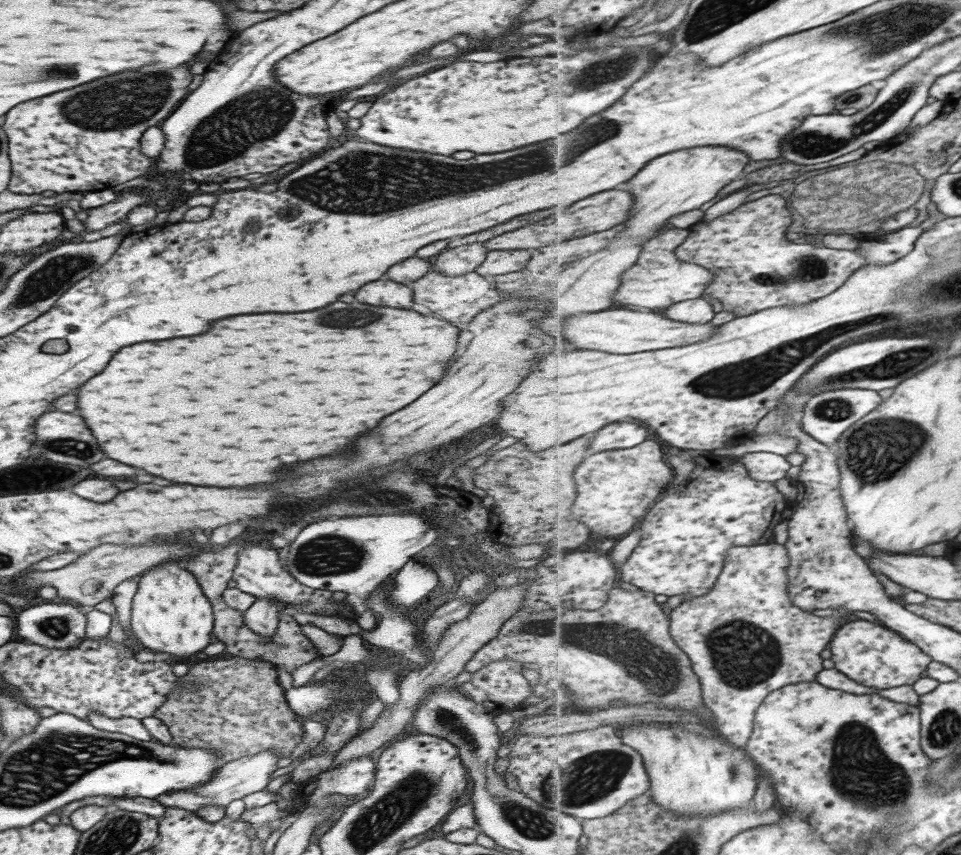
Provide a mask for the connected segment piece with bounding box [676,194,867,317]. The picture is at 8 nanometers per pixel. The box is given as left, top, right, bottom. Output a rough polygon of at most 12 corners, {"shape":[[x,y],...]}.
{"shape":[[765,195],[697,222],[676,250],[737,316],[833,294],[858,249],[787,240]]}

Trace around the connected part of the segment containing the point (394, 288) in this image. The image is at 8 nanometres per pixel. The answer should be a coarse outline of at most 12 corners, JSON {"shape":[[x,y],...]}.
{"shape":[[375,280],[355,292],[369,306],[411,308],[411,290]]}

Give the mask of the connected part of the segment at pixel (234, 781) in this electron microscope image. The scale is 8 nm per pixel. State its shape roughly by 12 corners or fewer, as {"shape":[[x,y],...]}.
{"shape":[[274,750],[221,766],[207,784],[156,796],[194,812],[263,790],[280,773]]}

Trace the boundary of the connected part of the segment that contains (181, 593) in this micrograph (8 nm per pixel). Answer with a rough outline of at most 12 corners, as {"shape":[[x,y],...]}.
{"shape":[[179,560],[136,578],[130,629],[187,658],[211,642],[212,608]]}

